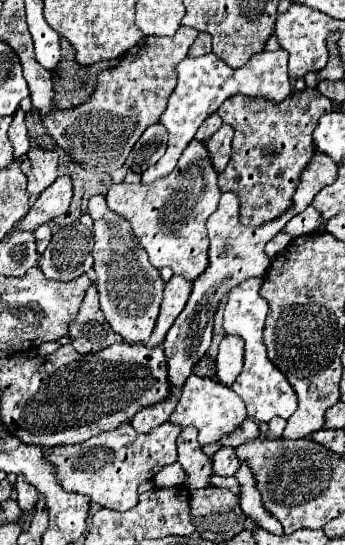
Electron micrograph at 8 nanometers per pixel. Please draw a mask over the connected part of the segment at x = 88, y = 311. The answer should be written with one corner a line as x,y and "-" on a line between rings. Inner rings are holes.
92,284
86,290
82,306
76,318
70,322
68,332
70,332
70,342
74,350
80,354
98,352
98,350
104,350
106,346
112,346
114,342
122,342
122,338
116,332
112,332
112,328
106,324
102,316
96,284

